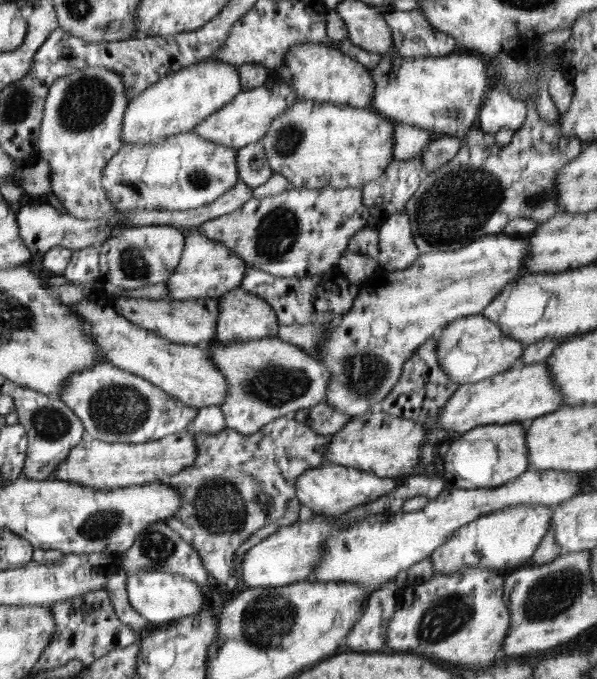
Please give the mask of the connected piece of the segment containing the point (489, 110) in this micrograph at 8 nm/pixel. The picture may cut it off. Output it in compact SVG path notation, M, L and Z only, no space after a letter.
M489 90L485 103L478 115L478 128L483 132L498 133L508 127L518 131L525 123L528 115L528 104L504 90Z

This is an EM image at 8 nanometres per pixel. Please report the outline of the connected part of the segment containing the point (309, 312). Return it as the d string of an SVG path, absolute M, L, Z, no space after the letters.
M333 267L324 274L307 275L304 278L282 278L263 270L248 268L241 288L268 301L277 313L277 320L281 325L319 325L340 319L353 306L353 300L359 292L359 286L346 280L338 267Z

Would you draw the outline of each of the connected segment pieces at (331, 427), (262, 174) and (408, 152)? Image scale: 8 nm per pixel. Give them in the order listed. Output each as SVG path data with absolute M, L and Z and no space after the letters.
M320 402L309 409L297 410L294 418L303 420L317 434L333 435L340 431L353 418L350 414L342 414L341 409L325 402Z
M262 142L240 148L236 166L240 182L244 181L251 189L262 186L273 173Z
M398 123L398 127L394 129L393 158L410 160L421 156L431 143L430 134L428 130Z

